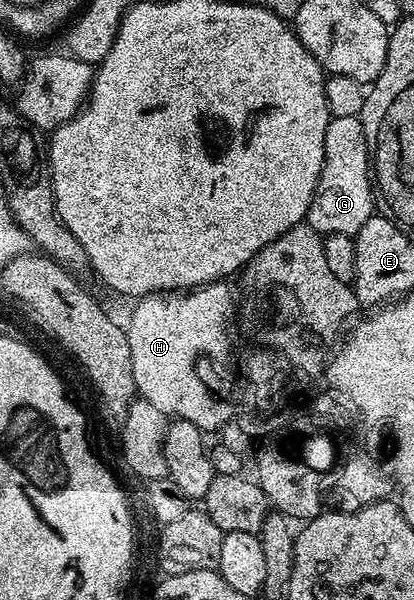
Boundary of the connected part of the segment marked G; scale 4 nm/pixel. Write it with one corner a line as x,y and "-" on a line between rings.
332,116
326,128
326,150
324,151
322,174
318,178
318,186
312,199
312,209
307,214
306,223
323,237
330,234
346,234
354,238
358,234
358,230
362,230
362,226
366,226
366,222
373,214
374,176
370,171
366,130
362,126
359,116

